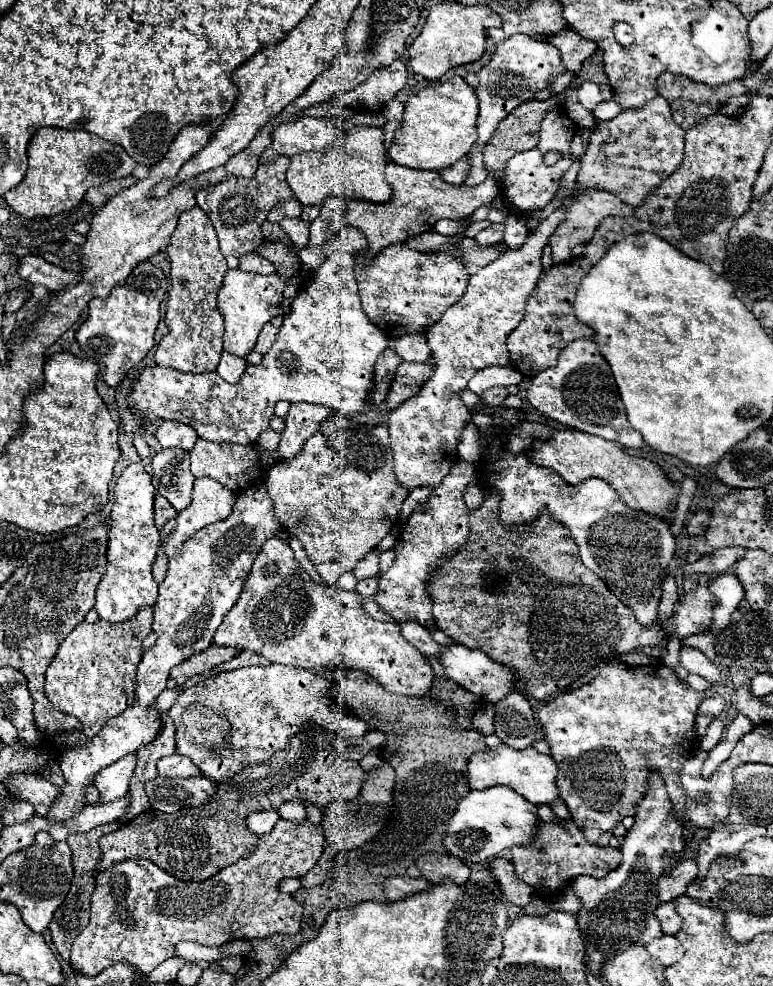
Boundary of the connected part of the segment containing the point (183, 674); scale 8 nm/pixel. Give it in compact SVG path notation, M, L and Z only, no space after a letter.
M212 644L208 650L192 656L192 658L188 658L188 660L184 660L184 662L180 662L178 666L174 666L172 672L170 672L170 676L172 676L178 684L184 684L188 678L198 676L198 674L202 674L202 672L208 672L208 670L212 670L214 666L218 666L218 664L222 664L222 662L228 662L228 660L232 660L232 658L238 656L238 654L240 654L240 650L236 650L236 648L224 648L224 646Z

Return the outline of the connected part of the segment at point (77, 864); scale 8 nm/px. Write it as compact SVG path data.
M110 822L110 824L104 824L104 826L98 826L98 828L90 830L86 834L70 834L66 838L66 842L70 844L72 854L74 854L74 882L70 886L70 892L68 892L66 900L56 910L52 924L48 926L50 936L52 936L52 942L54 942L56 950L60 952L60 956L66 962L70 962L70 946L72 946L72 940L84 930L84 926L88 924L88 918L90 918L90 896L94 892L94 882L96 882L96 878L94 878L94 866L102 858L102 852L100 852L100 846L98 846L98 838L102 834L108 834L110 830L118 830L120 826L122 826L120 822Z

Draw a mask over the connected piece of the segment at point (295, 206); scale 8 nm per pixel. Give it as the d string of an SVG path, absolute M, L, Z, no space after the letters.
M290 198L290 200L278 202L278 204L270 210L268 220L270 220L270 222L280 222L280 220L286 218L286 216L300 216L300 212L302 212L300 202L298 202L296 198Z

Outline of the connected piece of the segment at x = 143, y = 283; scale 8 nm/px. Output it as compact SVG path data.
M140 262L128 278L128 284L112 288L108 298L92 300L88 306L88 320L76 332L76 340L82 352L98 362L104 364L104 382L108 386L118 386L130 370L148 354L154 346L154 332L160 322L160 304L168 292L168 280L164 272L150 262Z

